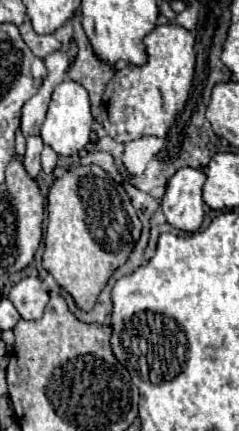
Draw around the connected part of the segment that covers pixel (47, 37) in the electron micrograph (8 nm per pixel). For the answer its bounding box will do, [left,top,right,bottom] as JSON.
[19,20,61,58]

